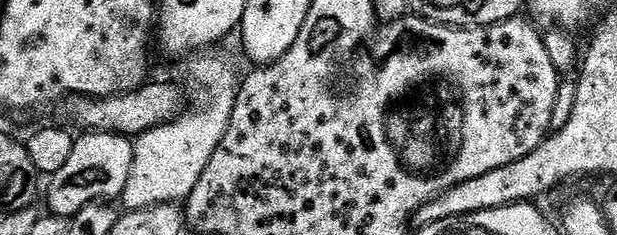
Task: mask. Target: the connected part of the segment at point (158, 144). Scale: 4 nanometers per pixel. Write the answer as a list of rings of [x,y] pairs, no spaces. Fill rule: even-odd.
[[[197,54],[189,58],[194,60],[184,61],[185,76],[193,91],[193,105],[190,108],[188,105],[173,120],[142,132],[133,140],[133,161],[119,197],[126,209],[184,201],[191,190],[195,190],[207,162],[211,162],[237,101],[239,76],[233,73],[227,61],[205,55],[209,54]]]

